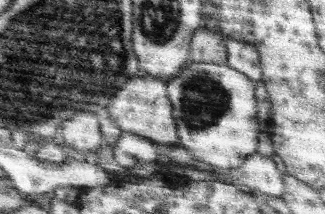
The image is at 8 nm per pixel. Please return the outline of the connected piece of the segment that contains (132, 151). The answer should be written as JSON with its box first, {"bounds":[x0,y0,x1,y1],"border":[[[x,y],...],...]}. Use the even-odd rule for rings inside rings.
{"bounds":[114,131,159,166],"border":[[[121,131],[122,136],[118,139],[114,146],[114,160],[120,166],[138,166],[138,164],[146,164],[158,158],[159,144],[148,140],[145,136],[136,136],[132,132]]]}

